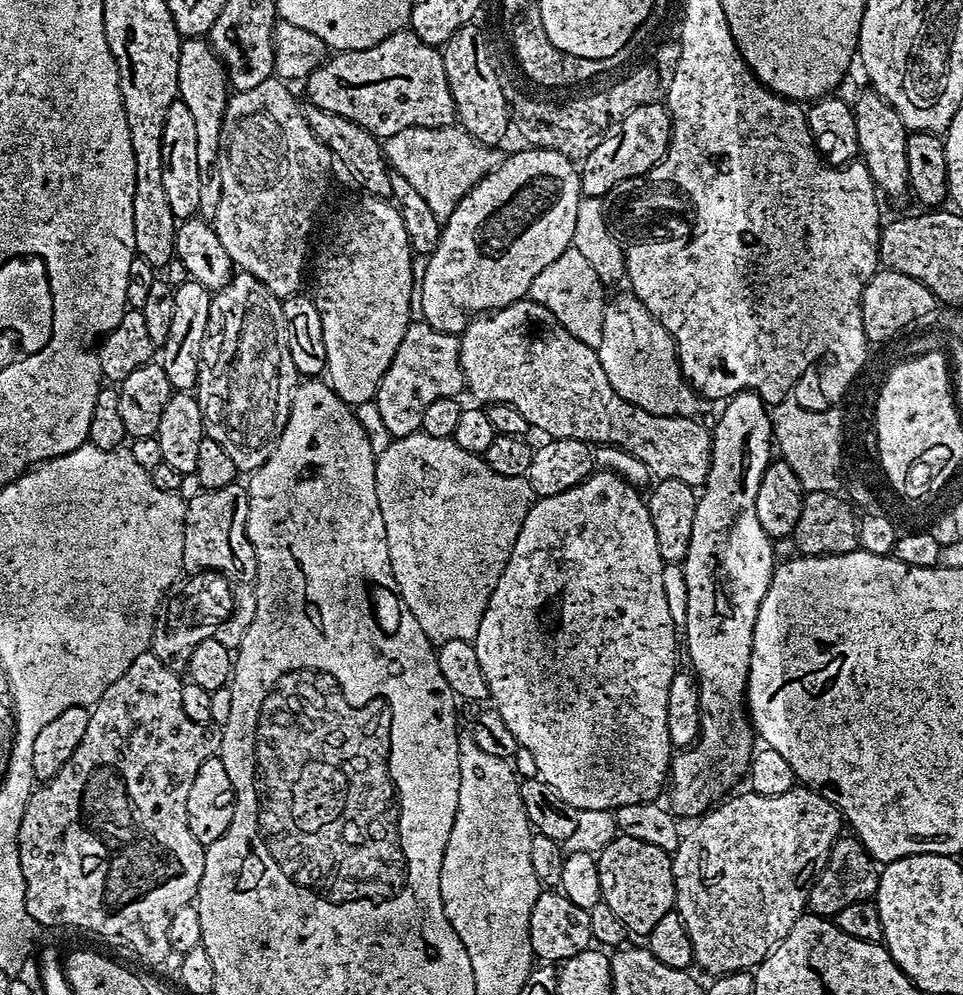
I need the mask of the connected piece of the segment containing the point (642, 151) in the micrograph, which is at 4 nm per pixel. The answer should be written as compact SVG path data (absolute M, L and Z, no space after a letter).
M663 103L647 104L646 106L638 106L638 110L630 110L630 114L626 114L626 118L622 118L618 131L613 130L604 136L602 142L598 142L598 146L594 146L594 150L590 150L590 154L579 165L581 193L584 196L603 198L615 184L622 182L626 178L631 176L647 177L655 169L656 165L663 160L664 155L668 153L668 143L671 137L672 120L668 117L667 107Z

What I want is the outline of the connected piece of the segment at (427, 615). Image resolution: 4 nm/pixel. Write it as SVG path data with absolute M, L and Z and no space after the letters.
M415 432L409 436L398 436L381 456L376 457L376 489L378 490L378 510L382 510L382 522L386 526L386 546L390 550L390 566L394 574L394 582L398 582L398 592L402 602L410 606L410 614L418 618L418 626L428 635L429 640L445 644L451 640L475 641L478 626L482 626L482 614L486 614L486 606L490 602L490 594L494 594L494 586L498 586L498 578L502 578L502 570L506 570L506 562L510 562L510 550L514 550L514 542L518 538L518 530L522 530L522 522L532 509L534 493L527 478L502 478L502 474L494 474L490 466L486 466L483 456L475 456L452 439L430 438L425 432Z

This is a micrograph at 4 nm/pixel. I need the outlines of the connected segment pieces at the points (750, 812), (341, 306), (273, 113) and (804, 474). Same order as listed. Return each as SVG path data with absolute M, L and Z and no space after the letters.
M797 786L791 788L786 794L774 794L773 796L760 796L751 790L744 790L741 796L736 795L729 795L709 808L703 816L693 823L696 825L689 832L687 829L683 833L679 846L676 847L675 852L671 853L672 873L674 874L674 886L676 887L674 910L680 915L686 926L686 934L690 934L690 946L692 947L692 958L695 967L697 969L700 967L704 972L712 972L711 974L755 969L757 964L764 961L769 952L773 952L779 946L782 938L786 938L786 934L790 934L790 926L794 926L798 917L805 915L808 908L808 887L826 866L826 862L830 858L830 850L842 835L840 809L826 798L822 798L822 794L816 792L813 788Z
M365 195L364 200L360 200L344 217L340 220L340 225L336 228L336 233L332 236L332 241L321 250L315 253L314 264L316 260L316 273L310 276L310 295L316 302L316 309L322 318L322 342L326 342L326 369L327 383L332 385L332 391L338 394L338 398L342 398L342 402L349 406L355 406L366 402L367 400L376 399L376 391L382 382L382 378L386 374L386 370L390 366L390 362L394 358L394 350L398 350L398 342L402 342L402 334L406 334L410 321L414 316L414 276L412 280L412 260L414 261L414 253L410 242L406 238L406 226L402 226L402 214L395 203L389 202L387 199L379 196Z
M273 78L262 82L259 86L253 86L251 90L233 91L228 97L228 105L222 118L222 134L220 135L220 169L222 170L222 198L218 198L218 210L214 217L214 227L218 234L222 247L226 254L230 254L233 265L241 272L249 272L266 290L281 298L295 296L305 287L306 272L304 276L304 263L309 263L308 239L312 236L312 223L316 220L316 211L324 204L328 196L328 187L332 184L332 164L334 168L334 157L332 151L314 135L304 117L302 104L292 97L292 92L287 83L279 78Z
M793 398L775 405L770 412L772 417L772 433L779 455L791 466L798 480L802 482L807 492L837 493L844 482L844 460L838 456L838 414L831 408L825 411L808 410L798 404Z

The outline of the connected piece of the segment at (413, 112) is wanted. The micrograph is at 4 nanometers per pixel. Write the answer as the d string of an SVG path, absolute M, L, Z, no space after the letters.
M410 30L390 34L366 50L329 55L324 64L308 76L306 87L308 104L330 110L330 114L338 114L342 118L350 118L350 122L358 122L358 126L370 130L370 134L378 138L393 136L398 134L398 130L407 128L451 128L457 123L454 98L446 82L443 51L437 45L422 42L422 38Z

